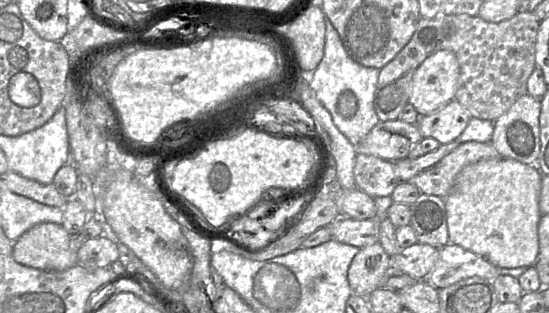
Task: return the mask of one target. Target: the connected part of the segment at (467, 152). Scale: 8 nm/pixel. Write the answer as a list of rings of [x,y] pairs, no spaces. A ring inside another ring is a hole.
[[[470,141],[461,143],[451,153],[443,157],[438,163],[412,177],[410,184],[416,186],[422,194],[436,195],[444,198],[452,189],[456,176],[467,165],[485,159],[502,158],[491,141],[486,143]]]

